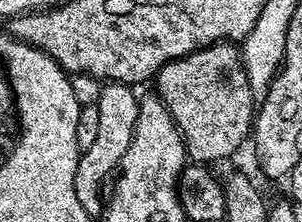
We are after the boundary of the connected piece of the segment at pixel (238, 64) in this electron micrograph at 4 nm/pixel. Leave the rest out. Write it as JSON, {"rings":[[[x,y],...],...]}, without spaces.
{"rings":[[[237,43],[209,44],[206,48],[196,50],[187,56],[170,60],[158,71],[157,84],[157,95],[169,98],[170,114],[182,134],[186,155],[193,163],[212,166],[216,158],[231,158],[245,140],[247,143],[254,127],[256,97],[252,94],[252,86],[248,82],[248,74],[244,70],[242,54]]]}

